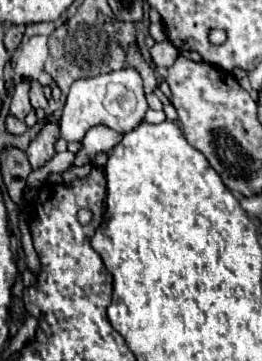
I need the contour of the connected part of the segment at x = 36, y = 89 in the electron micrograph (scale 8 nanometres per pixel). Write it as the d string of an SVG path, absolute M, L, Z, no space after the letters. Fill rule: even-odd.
M34 81L34 83L30 85L30 103L32 103L34 109L38 109L38 107L48 109L48 101L46 101L46 97L44 97L44 87L42 87L38 81Z

